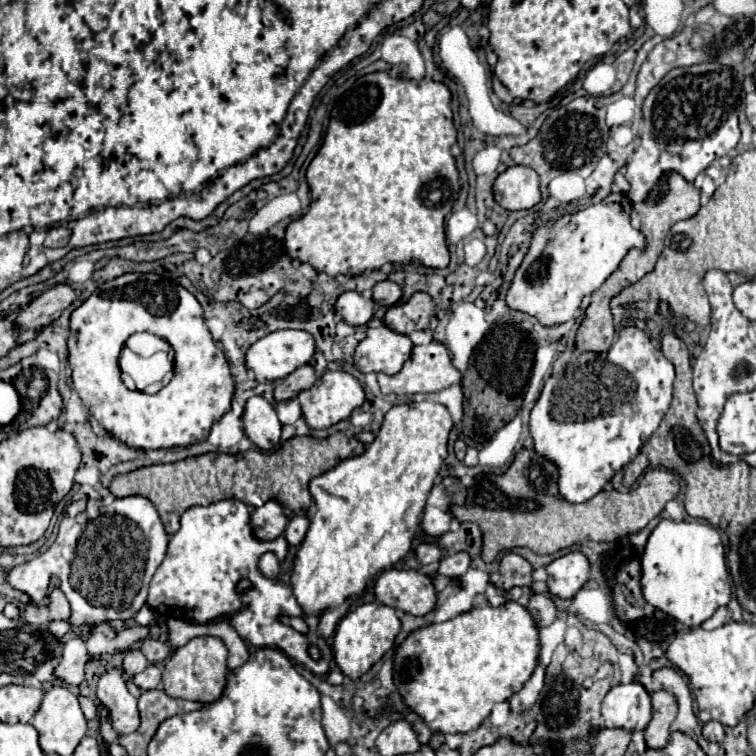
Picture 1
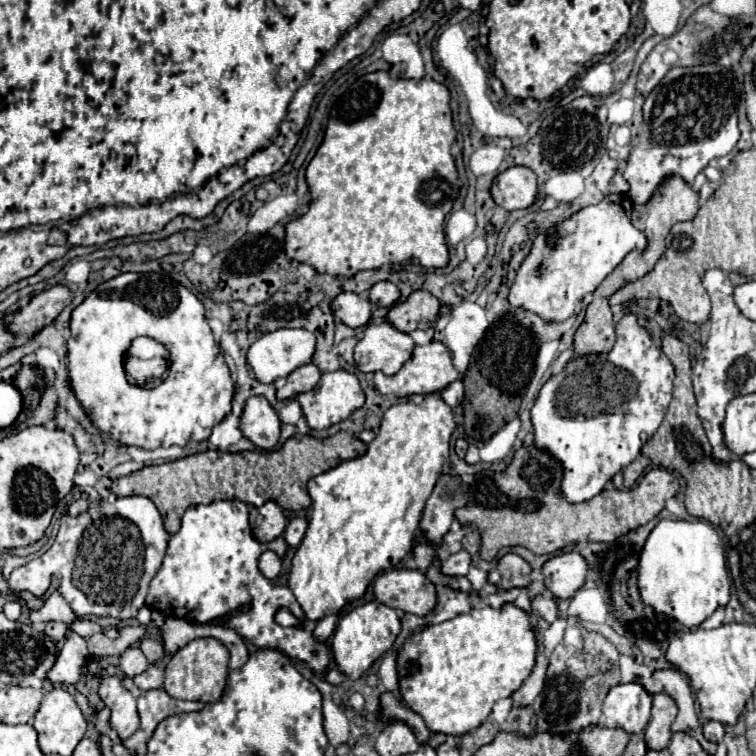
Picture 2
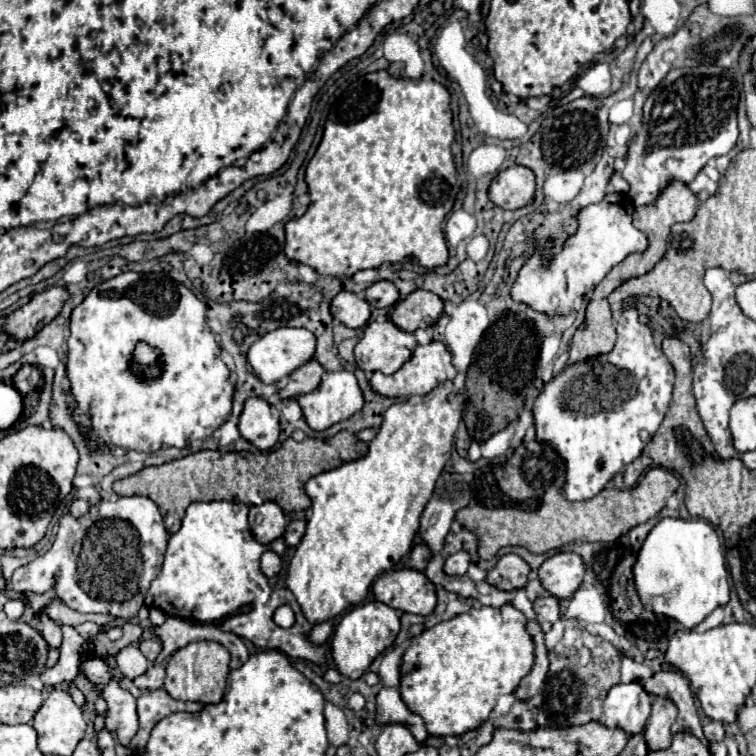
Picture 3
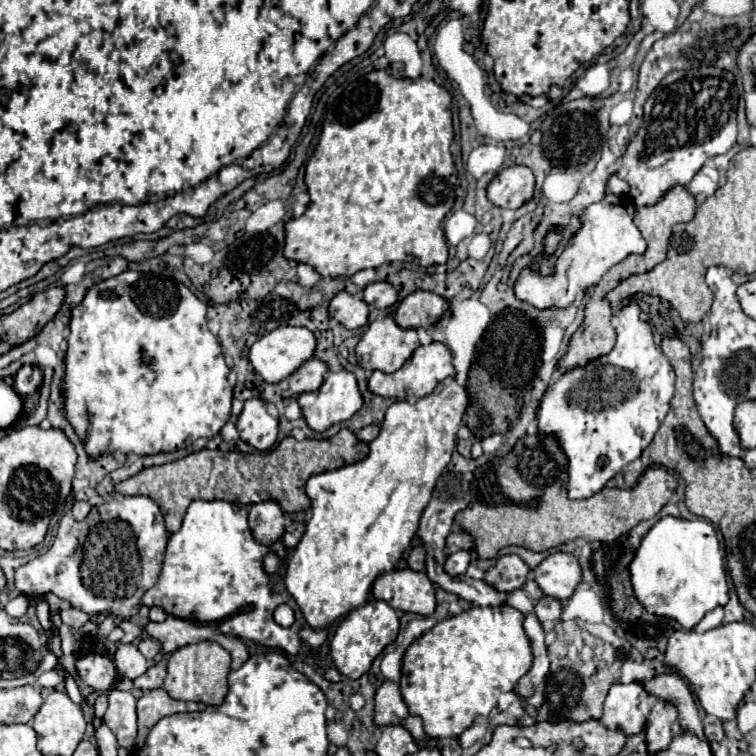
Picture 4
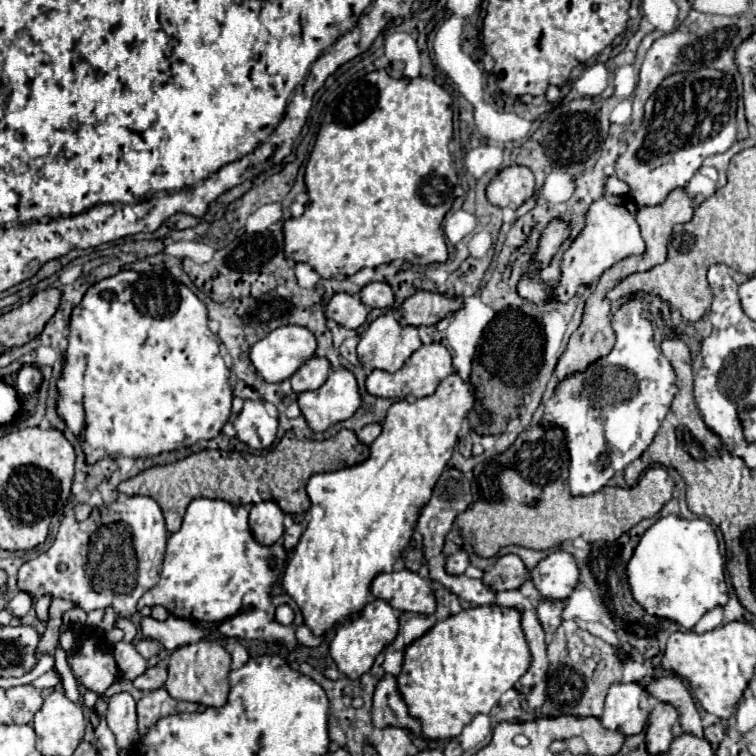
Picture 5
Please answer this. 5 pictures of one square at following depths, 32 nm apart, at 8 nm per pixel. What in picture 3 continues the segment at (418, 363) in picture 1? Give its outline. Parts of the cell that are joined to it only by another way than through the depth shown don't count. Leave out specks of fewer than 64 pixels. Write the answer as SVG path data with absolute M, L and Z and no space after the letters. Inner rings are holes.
M430 342L426 346L416 346L416 350L412 352L412 358L398 372L390 376L382 372L374 372L370 378L370 386L380 396L406 398L406 396L426 396L444 380L454 380L454 378L456 378L456 368L452 366L452 356L448 348L442 342Z

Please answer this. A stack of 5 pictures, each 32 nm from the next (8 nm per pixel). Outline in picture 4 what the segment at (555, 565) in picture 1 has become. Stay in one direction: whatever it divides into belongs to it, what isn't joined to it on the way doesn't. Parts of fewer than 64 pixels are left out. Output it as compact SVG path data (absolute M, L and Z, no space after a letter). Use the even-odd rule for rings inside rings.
M554 552L536 566L534 580L544 592L544 596L568 600L582 580L580 564L572 554Z

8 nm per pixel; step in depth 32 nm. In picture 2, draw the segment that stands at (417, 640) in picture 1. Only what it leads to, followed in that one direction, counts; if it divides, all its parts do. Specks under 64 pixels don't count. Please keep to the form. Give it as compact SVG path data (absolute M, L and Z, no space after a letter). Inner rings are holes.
M514 604L502 608L472 608L468 614L460 614L442 624L426 626L418 634L412 634L398 654L398 682L400 696L406 706L420 714L434 734L468 734L476 730L492 712L496 700L512 696L516 688L528 678L536 662L536 636L530 626L530 618Z

